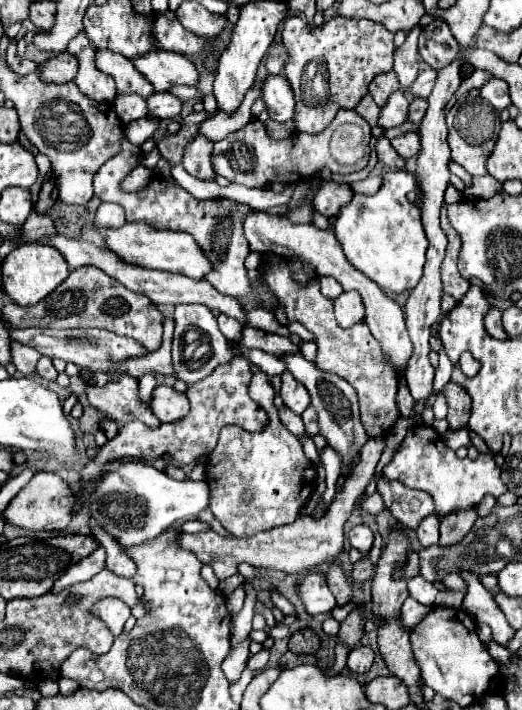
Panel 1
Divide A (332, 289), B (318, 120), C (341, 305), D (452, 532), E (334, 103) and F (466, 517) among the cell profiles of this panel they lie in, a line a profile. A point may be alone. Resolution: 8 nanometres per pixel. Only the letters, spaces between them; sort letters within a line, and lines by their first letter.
A
B E
C
D F

